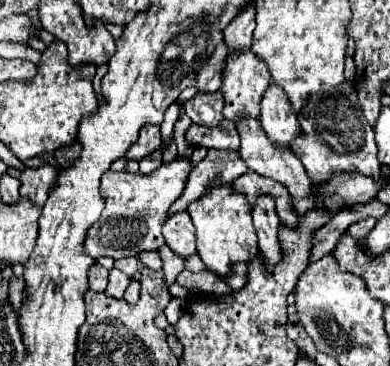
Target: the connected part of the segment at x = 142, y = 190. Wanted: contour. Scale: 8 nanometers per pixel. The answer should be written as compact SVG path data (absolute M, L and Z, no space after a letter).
M175 160L171 164L163 164L153 174L129 174L129 172L111 172L107 170L101 176L101 196L105 200L105 210L101 218L87 230L87 238L83 242L85 254L93 258L111 256L115 260L137 256L143 250L157 250L165 244L161 226L167 218L167 210L171 202L181 194L181 186L189 176L189 162Z

